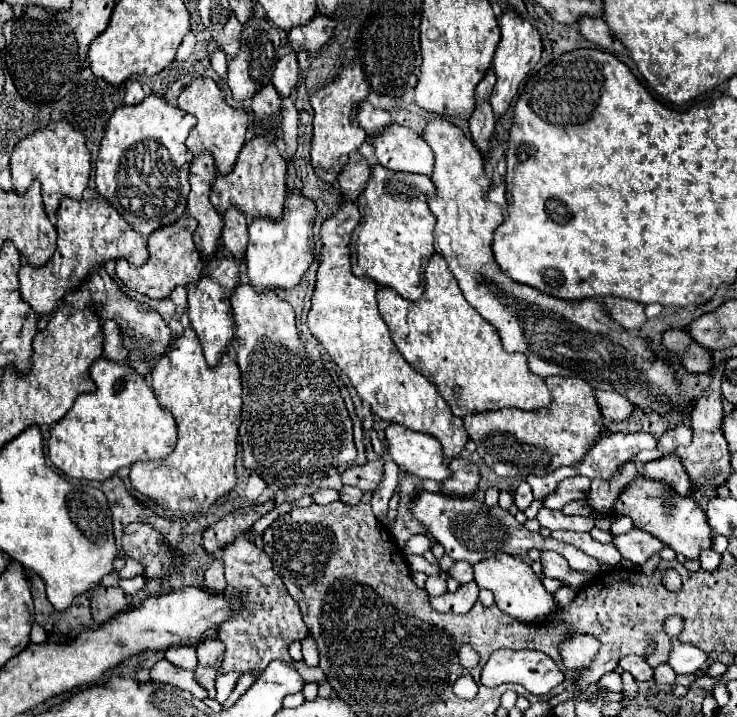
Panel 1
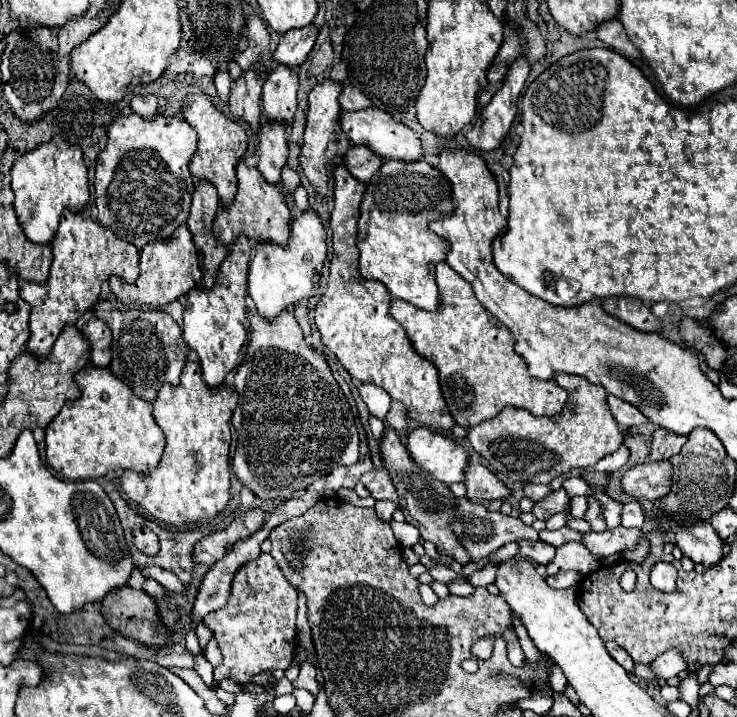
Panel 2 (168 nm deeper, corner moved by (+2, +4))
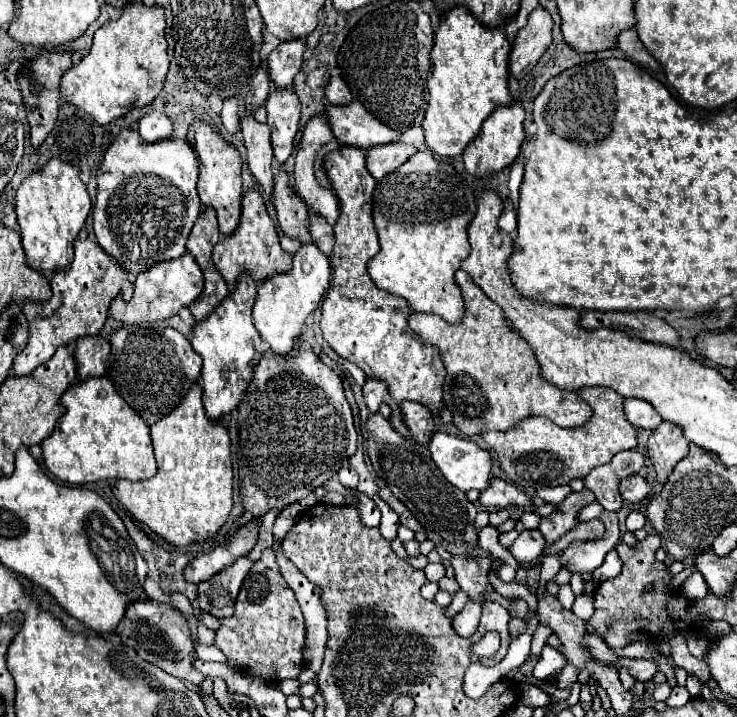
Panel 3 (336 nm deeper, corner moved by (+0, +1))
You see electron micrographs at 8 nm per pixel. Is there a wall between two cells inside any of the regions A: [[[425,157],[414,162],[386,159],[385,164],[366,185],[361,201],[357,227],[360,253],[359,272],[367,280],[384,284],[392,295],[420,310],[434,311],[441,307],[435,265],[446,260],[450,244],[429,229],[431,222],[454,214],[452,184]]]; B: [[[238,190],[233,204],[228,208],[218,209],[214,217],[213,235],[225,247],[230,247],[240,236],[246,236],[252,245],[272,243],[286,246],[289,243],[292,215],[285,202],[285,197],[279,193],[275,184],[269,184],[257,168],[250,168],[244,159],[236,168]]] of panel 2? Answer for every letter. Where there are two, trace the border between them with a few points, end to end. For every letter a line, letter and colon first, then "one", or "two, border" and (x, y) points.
A: one
B: one

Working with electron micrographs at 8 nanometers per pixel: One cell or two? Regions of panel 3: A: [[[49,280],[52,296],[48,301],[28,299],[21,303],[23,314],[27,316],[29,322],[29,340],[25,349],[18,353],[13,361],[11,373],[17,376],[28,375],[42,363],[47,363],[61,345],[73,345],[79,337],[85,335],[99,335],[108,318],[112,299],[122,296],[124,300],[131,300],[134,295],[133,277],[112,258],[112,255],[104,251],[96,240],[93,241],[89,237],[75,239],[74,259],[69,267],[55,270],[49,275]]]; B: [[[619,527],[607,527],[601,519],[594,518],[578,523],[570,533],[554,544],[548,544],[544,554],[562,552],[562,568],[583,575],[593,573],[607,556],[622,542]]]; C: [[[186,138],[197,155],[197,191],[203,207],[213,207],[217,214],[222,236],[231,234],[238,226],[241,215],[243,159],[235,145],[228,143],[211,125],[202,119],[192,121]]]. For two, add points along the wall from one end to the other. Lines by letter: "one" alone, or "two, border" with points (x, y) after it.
A: one
B: two, border (606, 528), (598, 538), (589, 540), (574, 539), (561, 551)
C: one

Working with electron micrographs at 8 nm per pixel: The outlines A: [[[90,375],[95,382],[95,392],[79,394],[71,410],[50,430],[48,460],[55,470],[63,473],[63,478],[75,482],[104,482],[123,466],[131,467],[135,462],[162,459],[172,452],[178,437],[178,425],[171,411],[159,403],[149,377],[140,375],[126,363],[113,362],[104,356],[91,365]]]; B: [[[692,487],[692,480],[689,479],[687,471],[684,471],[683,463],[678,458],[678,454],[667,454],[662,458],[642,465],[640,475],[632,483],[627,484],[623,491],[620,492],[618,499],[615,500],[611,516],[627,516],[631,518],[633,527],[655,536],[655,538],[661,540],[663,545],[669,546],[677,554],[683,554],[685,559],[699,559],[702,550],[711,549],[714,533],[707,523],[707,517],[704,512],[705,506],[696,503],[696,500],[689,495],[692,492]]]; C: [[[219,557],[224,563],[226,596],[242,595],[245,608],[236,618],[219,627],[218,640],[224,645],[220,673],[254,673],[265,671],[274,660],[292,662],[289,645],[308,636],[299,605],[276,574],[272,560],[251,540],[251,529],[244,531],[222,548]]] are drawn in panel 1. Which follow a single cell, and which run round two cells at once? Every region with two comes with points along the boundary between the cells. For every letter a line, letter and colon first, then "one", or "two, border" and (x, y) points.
A: one
B: two, border (640, 475), (666, 482), (681, 495), (688, 495)
C: one

